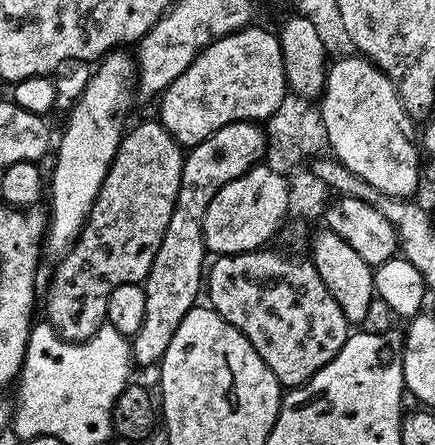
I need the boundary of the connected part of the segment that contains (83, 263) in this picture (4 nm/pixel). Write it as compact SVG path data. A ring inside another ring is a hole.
M156 119L144 121L133 129L131 126L120 138L110 171L106 171L106 179L98 191L90 215L84 221L79 239L53 268L56 270L48 285L48 302L45 305L43 302L42 309L48 312L47 324L54 327L58 336L66 341L90 339L107 322L106 303L110 303L110 291L114 291L114 287L122 287L122 283L139 285L148 278L154 255L158 255L158 247L162 247L162 235L166 235L166 227L178 199L185 156L185 150Z

